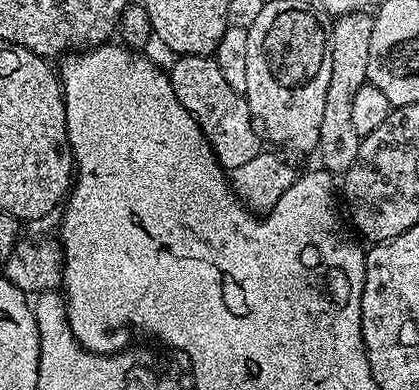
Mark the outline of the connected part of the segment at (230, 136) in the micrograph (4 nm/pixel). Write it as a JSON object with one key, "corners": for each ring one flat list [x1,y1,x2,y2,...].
{"corners":[[183,55,173,61,174,68,169,68,168,71,172,89,180,105,184,105,184,109,188,109,188,113,192,113,200,125,204,137,218,158,218,164,224,169,233,169,252,161,252,157,263,150,264,143,250,113,250,106,246,104,245,94,232,89,232,85,224,81,220,65,211,56]]}

